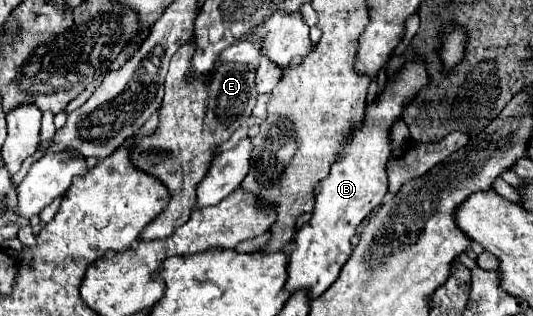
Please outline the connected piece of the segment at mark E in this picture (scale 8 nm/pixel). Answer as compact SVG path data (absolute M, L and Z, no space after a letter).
M187 42L171 58L159 126L155 132L143 136L131 152L133 164L159 178L171 194L169 206L145 226L141 240L167 238L177 226L189 220L195 210L195 184L199 184L207 174L215 148L231 138L231 134L251 116L251 110L257 104L255 66L245 62L223 62L211 74L205 72L203 76L191 76L191 52L195 52L195 44Z

